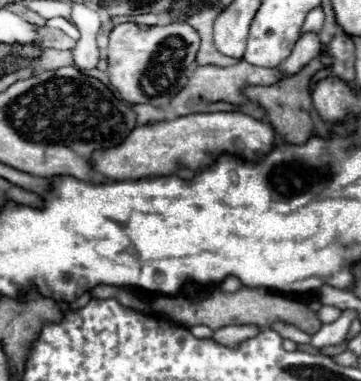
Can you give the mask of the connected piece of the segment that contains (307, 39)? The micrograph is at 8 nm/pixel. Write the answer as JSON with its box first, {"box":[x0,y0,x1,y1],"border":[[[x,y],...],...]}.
{"box":[278,33,322,75],"border":[[[306,33],[306,35],[302,35],[302,37],[296,41],[290,57],[284,59],[278,69],[280,69],[284,75],[296,75],[296,73],[298,73],[302,67],[306,67],[320,51],[322,51],[322,45],[320,45],[318,35],[316,35],[316,33]]]}

